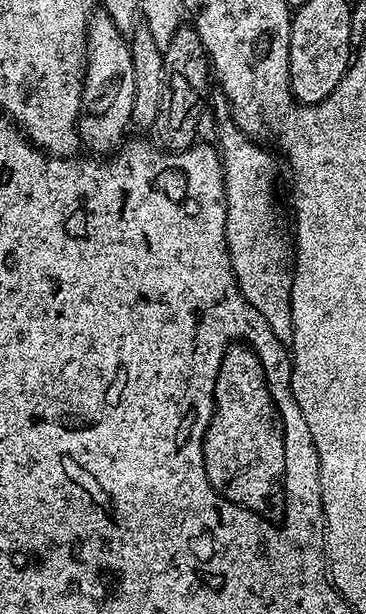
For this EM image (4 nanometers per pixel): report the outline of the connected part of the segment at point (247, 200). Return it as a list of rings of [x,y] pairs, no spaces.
[[[219,85],[213,86],[209,90],[206,100],[208,109],[212,112],[215,119],[216,145],[220,153],[220,164],[224,166],[224,192],[226,193],[226,245],[230,253],[230,265],[234,269],[234,277],[238,289],[242,293],[242,297],[246,301],[250,301],[250,305],[254,305],[254,309],[258,309],[258,313],[262,313],[262,317],[266,317],[266,325],[270,325],[270,329],[274,329],[274,337],[278,337],[285,345],[291,344],[292,341],[292,272],[294,270],[294,251],[290,246],[290,239],[284,236],[284,231],[280,228],[280,215],[276,212],[276,159],[277,156],[271,150],[267,151],[267,146],[261,145],[251,135],[246,135],[239,131],[237,122],[233,119],[233,113],[229,105],[228,94],[222,90]]]

